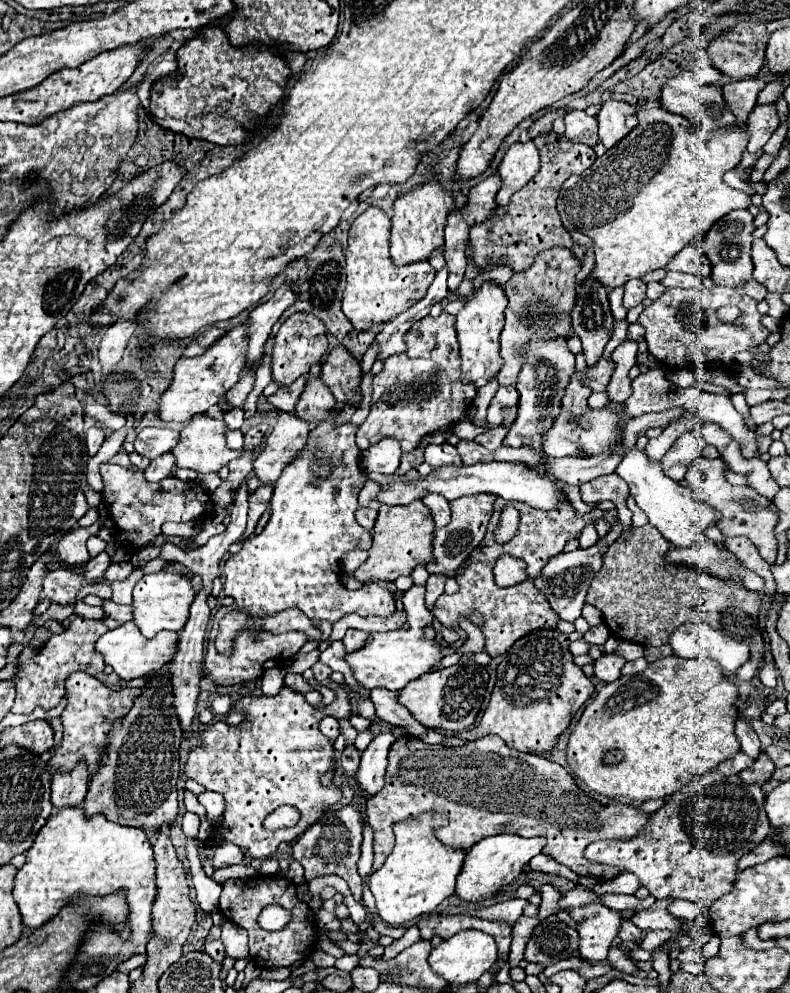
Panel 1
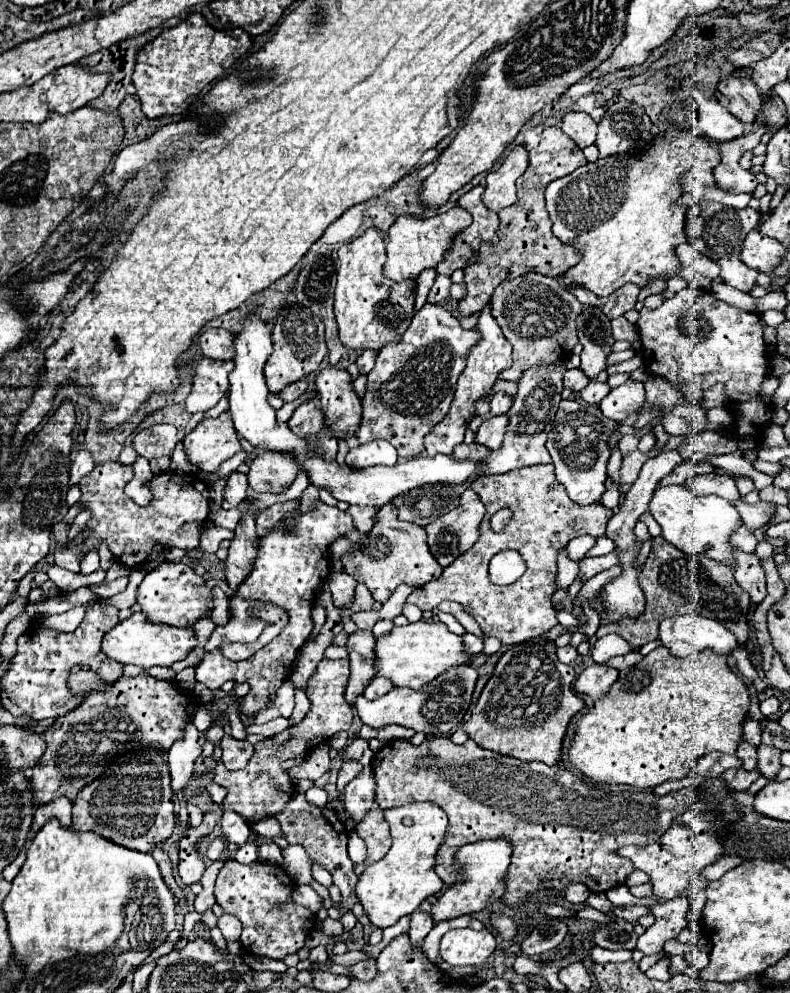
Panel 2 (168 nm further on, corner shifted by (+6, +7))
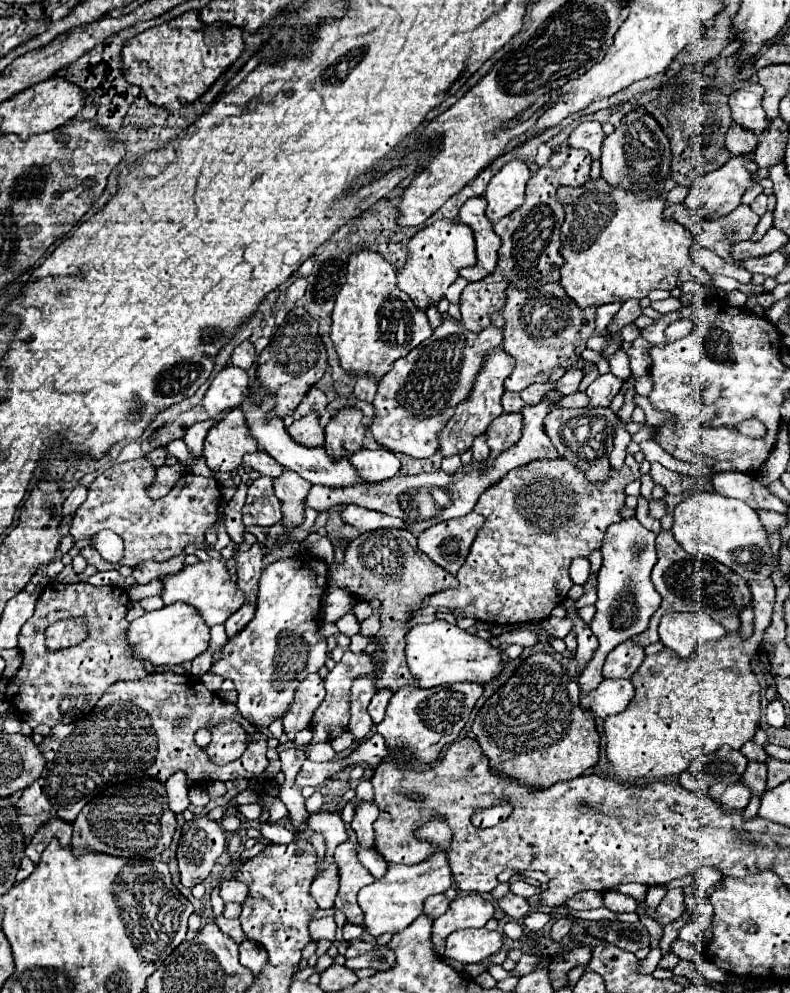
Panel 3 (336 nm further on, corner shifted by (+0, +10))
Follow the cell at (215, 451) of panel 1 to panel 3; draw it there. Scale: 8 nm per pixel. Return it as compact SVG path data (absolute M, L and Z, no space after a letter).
M240 408L230 410L218 426L210 428L204 442L204 458L214 472L234 472L240 466L242 456L256 450L256 440L248 434Z

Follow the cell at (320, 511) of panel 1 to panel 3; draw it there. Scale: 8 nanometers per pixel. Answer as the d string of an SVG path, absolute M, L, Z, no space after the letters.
M290 558L290 560L278 560L278 562L270 564L270 566L262 572L262 578L260 578L260 594L258 594L258 606L256 606L256 616L254 616L254 620L252 620L236 638L228 640L228 644L222 648L222 658L212 666L212 672L216 672L216 674L222 676L222 678L230 678L230 680L234 682L234 688L236 688L236 692L238 692L238 702L236 702L236 706L238 706L240 714L242 714L248 722L252 722L256 728L268 728L274 720L282 718L282 716L288 712L290 704L294 702L298 684L300 684L308 674L318 672L318 670L326 664L326 640L322 638L322 634L320 634L320 624L318 624L318 622L320 622L320 602L322 602L324 590L326 590L326 564L324 564L322 560L310 560L310 558L306 558L306 560L294 560L294 558Z

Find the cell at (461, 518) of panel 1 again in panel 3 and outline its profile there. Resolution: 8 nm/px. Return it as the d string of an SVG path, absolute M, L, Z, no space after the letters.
M476 512L440 522L418 536L418 548L440 568L456 574L466 562L470 546L482 524L484 518Z

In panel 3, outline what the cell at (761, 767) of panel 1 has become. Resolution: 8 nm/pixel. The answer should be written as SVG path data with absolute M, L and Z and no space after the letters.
M736 782L730 786L716 784L710 788L710 796L714 802L718 802L726 812L738 812L744 810L750 802L750 788L742 782Z

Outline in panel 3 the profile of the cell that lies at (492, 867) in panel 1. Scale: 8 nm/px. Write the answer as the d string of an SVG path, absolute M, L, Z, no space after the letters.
M466 894L454 900L446 914L434 920L432 948L442 958L446 938L462 928L482 928L494 915L494 906L480 894Z

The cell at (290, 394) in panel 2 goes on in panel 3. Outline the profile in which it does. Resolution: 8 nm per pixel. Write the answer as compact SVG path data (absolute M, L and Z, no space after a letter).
M314 386L314 388L310 388L310 392L306 394L306 398L300 402L300 406L296 408L294 418L296 418L296 420L298 420L298 418L304 418L304 416L310 414L310 412L316 412L318 416L322 416L324 410L326 410L326 404L328 404L326 394Z

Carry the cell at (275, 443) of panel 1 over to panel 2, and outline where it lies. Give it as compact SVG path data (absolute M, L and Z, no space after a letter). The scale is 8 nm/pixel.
M264 451L250 461L248 485L254 491L280 493L296 479L298 463L290 453Z

